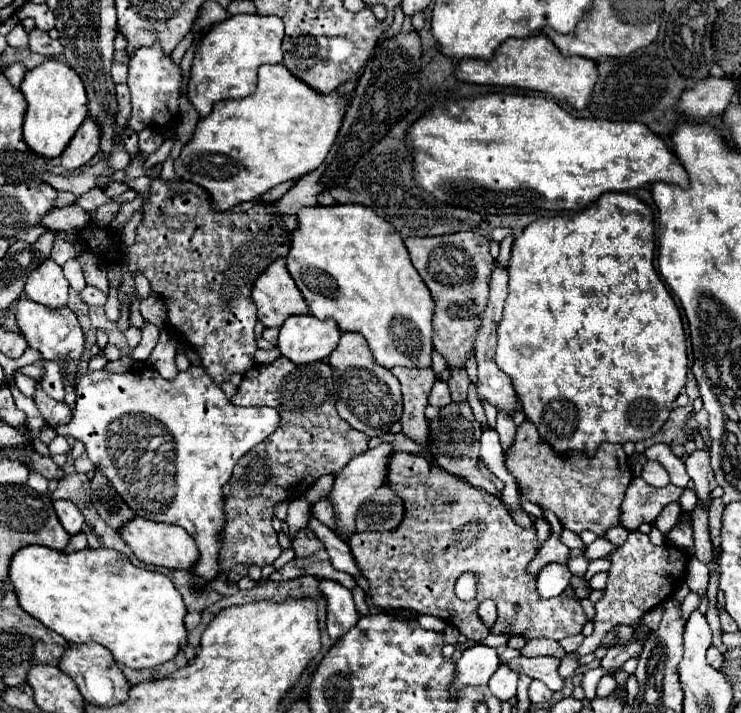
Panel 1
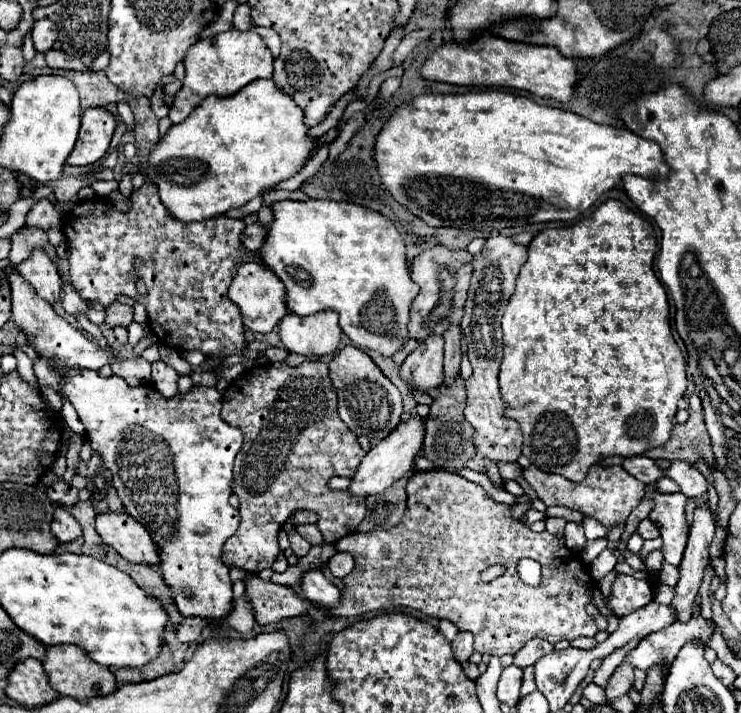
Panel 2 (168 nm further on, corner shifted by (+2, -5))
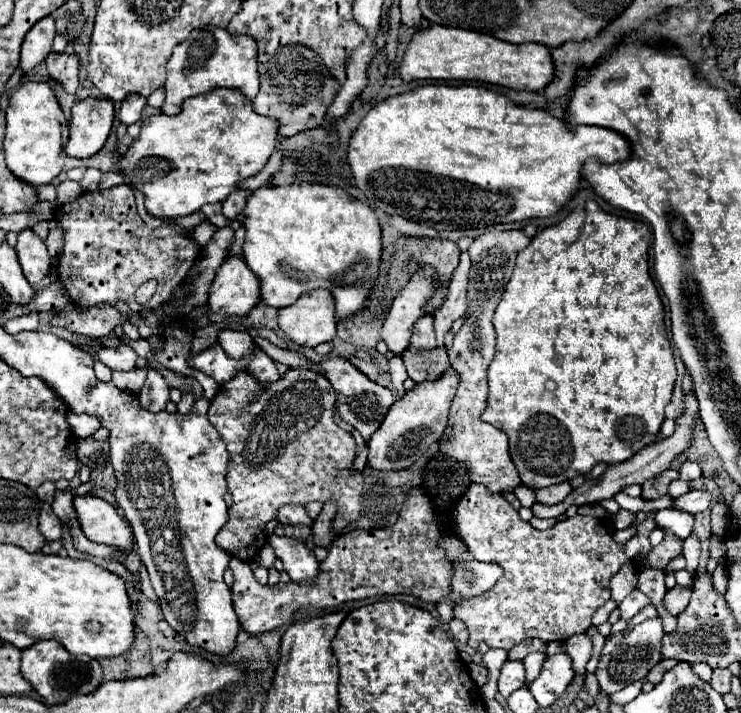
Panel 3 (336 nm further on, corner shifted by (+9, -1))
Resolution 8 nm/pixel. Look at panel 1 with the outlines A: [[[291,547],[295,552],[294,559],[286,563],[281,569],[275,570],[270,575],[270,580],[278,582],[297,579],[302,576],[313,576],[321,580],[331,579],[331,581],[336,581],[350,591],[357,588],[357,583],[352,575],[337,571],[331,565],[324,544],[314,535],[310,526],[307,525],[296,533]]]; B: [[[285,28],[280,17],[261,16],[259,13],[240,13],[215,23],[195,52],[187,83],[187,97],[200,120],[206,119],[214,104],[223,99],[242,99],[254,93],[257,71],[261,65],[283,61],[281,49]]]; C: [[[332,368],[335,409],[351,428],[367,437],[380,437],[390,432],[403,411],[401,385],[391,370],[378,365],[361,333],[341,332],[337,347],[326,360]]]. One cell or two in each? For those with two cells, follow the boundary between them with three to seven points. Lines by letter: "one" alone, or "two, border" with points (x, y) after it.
A: two, border (323, 548), (306, 556), (295, 556)
B: one
C: one

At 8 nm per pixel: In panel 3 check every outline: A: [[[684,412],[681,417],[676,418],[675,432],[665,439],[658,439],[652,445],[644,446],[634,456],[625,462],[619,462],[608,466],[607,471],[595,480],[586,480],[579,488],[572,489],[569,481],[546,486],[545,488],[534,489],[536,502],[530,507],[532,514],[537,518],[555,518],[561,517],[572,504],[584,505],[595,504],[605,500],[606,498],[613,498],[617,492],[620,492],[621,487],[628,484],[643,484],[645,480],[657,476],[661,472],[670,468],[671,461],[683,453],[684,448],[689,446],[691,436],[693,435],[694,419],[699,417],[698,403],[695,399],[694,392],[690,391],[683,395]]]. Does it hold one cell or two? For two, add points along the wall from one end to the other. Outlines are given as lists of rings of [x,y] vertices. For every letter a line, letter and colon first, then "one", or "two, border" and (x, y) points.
A: two, border (572, 489), (563, 501), (553, 505), (547, 505), (539, 501), (536, 502)

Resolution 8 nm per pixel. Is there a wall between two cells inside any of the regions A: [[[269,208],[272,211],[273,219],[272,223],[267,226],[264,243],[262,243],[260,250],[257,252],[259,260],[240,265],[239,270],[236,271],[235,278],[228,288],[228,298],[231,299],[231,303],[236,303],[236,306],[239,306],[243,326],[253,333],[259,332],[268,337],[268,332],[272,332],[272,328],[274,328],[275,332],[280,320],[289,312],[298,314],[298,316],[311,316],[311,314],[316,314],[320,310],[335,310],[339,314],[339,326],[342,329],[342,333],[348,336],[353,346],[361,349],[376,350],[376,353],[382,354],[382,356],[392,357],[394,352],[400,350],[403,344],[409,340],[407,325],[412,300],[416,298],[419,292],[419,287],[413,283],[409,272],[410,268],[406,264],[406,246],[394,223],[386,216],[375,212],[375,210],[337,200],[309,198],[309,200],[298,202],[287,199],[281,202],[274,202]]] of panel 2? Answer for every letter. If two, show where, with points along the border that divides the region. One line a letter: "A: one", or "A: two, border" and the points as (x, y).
A: two, border (259, 259), (282, 282), (285, 290), (285, 307), (289, 311)

